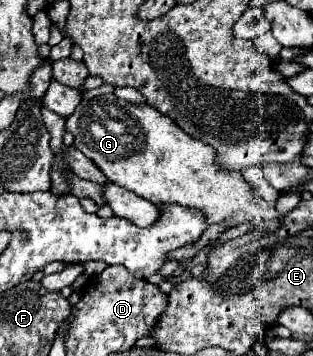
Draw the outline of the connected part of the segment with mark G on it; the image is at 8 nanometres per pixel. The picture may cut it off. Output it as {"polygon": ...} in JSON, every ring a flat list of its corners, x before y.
{"polygon":[[103,94,87,102,81,100,79,108,75,108,71,118,67,118,67,130,75,136,75,148,79,148,87,158,91,158,111,182,135,192,137,196,153,204,177,202,183,206,191,206,205,212,209,224,227,222,227,228,251,220,257,224,259,232,269,234,279,226,275,202,257,200,253,188,247,184,241,172,229,172,215,162,215,150,209,144,187,136,169,116,147,104,133,104,115,98,113,94]]}

